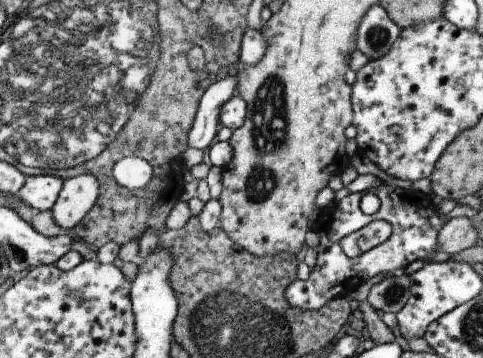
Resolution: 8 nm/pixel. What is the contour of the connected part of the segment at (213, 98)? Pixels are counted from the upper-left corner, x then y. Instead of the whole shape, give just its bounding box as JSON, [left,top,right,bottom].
[188,71,238,150]

